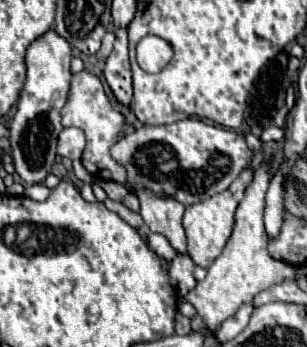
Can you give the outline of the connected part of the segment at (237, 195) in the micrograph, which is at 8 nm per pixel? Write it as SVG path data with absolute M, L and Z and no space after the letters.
M248 167L242 175L240 175L240 189L236 189L234 193L230 189L222 191L222 193L216 193L214 197L202 201L202 203L196 203L196 205L188 205L186 211L184 211L184 217L182 217L182 225L184 225L184 231L186 231L186 237L188 237L188 255L190 259L200 265L200 267L210 267L210 263L222 253L222 247L226 245L228 237L230 237L230 231L234 227L234 211L238 207L238 203L242 201L244 197L244 191L246 187L250 185L252 181L252 169Z

